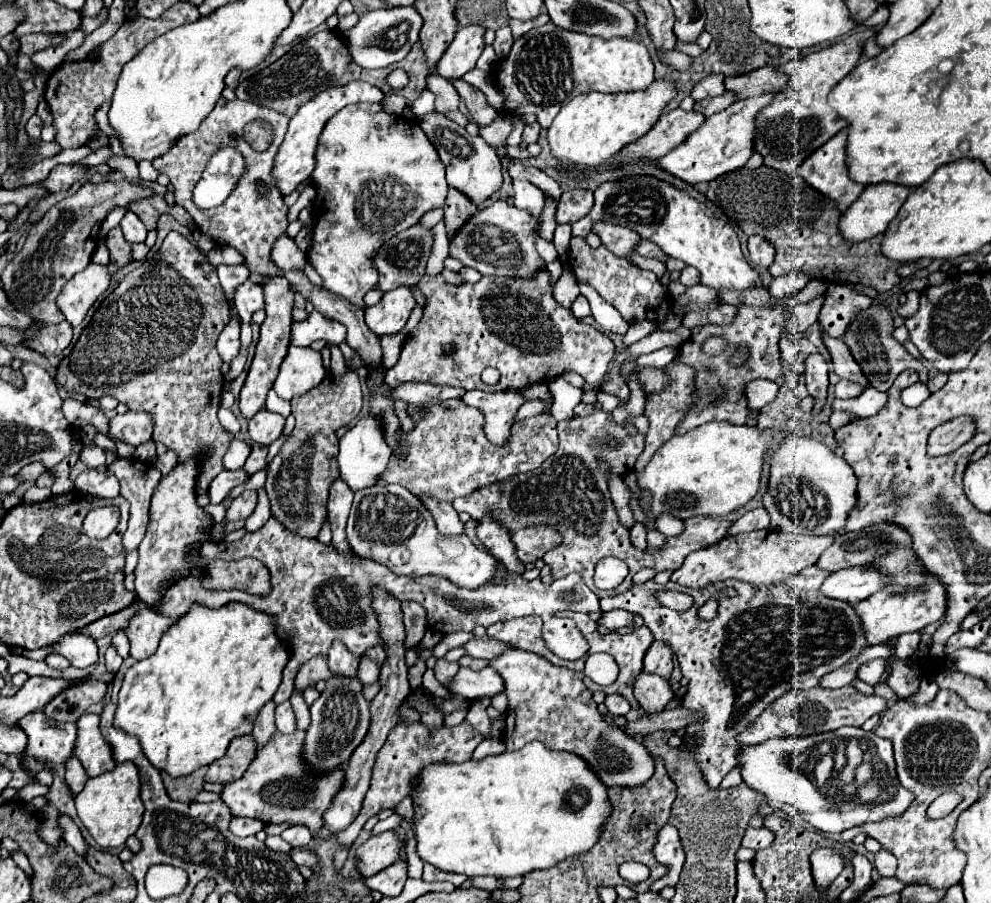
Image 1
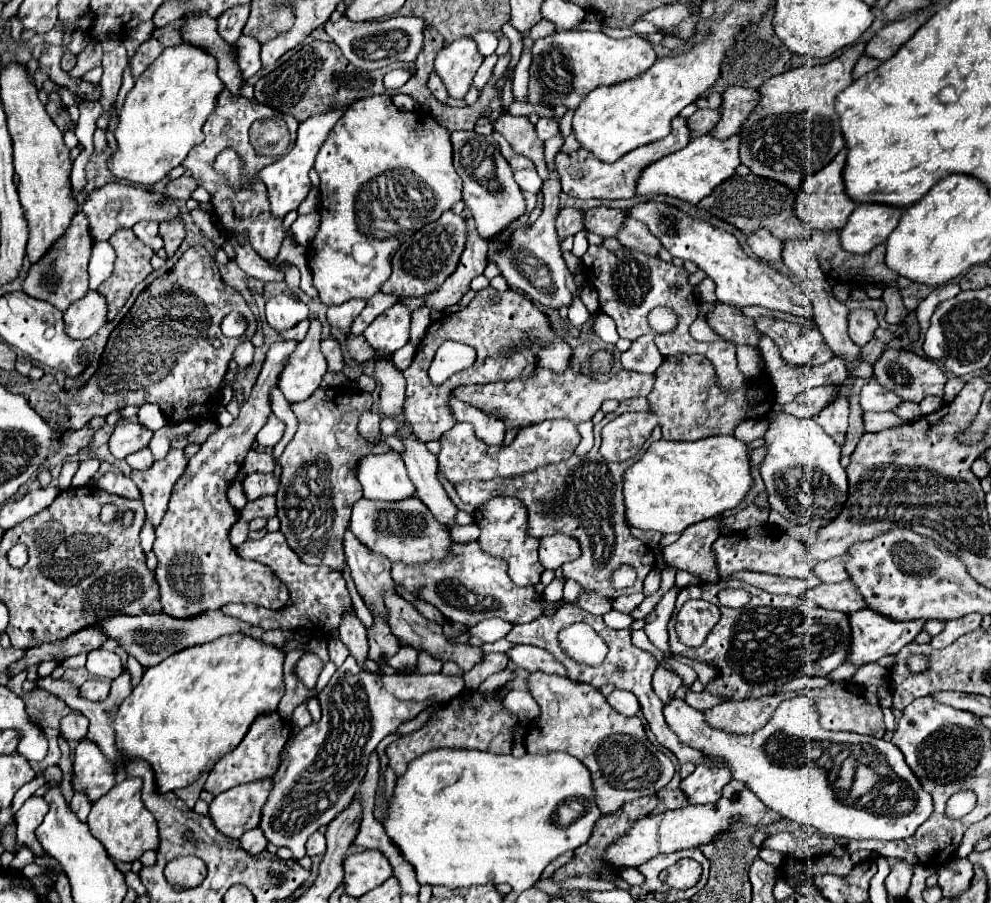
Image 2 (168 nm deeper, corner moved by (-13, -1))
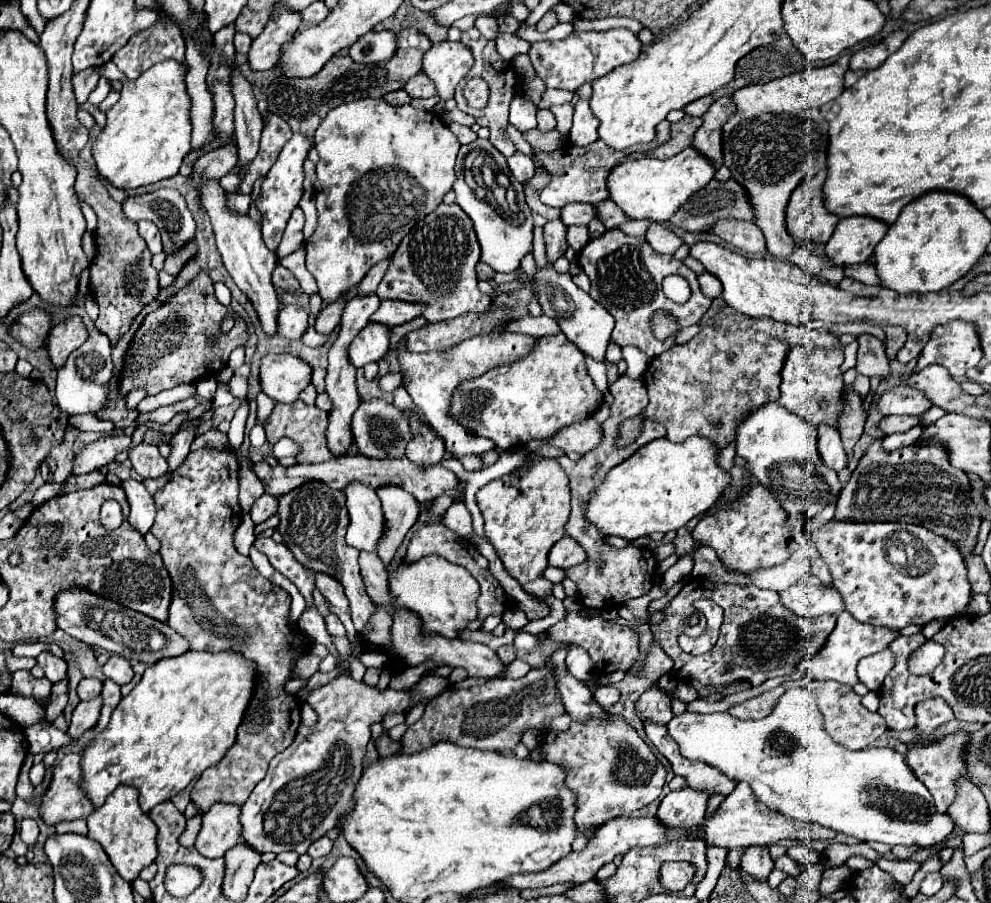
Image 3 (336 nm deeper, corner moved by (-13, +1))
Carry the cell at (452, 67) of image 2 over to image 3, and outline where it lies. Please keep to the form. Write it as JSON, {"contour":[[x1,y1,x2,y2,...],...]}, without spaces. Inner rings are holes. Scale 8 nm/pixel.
{"contour":[[438,42,424,54,424,72,436,82,438,96,442,100,454,98,454,88,474,66,472,50,458,42]]}

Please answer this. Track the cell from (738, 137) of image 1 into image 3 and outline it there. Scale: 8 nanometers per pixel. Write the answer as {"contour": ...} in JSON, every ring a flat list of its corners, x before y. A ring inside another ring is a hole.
{"contour":[[692,146,666,160,648,156,628,160,616,166,608,176,610,200,614,200,632,220,668,220,692,194,702,190,714,178,716,170,718,168,714,166,714,162,710,162,710,158,706,158]]}

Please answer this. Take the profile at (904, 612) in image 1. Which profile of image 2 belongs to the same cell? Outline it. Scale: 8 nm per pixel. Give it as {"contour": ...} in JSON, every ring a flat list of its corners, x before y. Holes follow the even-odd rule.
{"contour":[[864,608,858,612,850,614,850,626,852,626,852,648,850,648,850,656,846,658,846,662,852,662,854,666,862,666,862,664,870,664,876,662,884,656,896,654,902,646,906,646,908,642,912,642,916,638,916,634,922,630,922,620,910,620,910,622,894,622,886,616,878,616,876,612]]}

